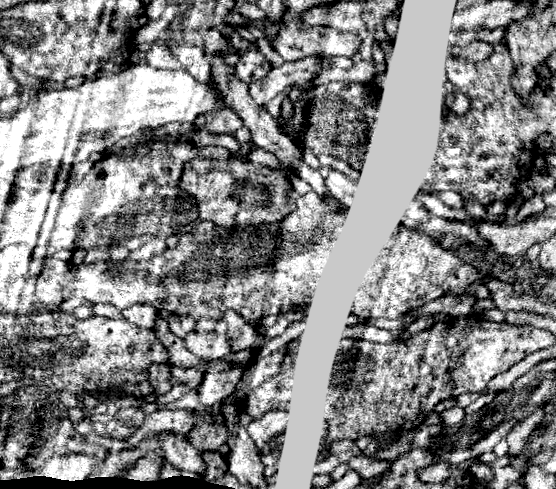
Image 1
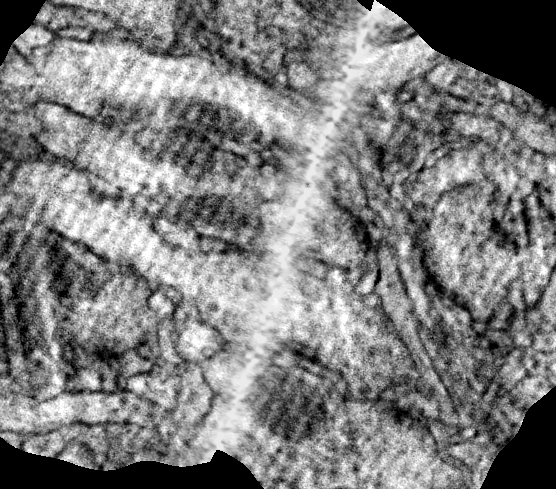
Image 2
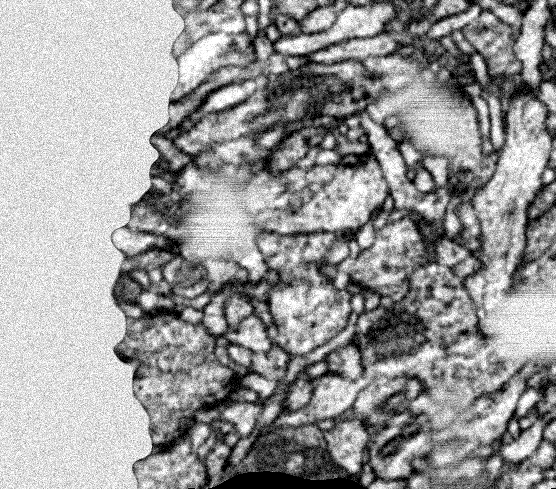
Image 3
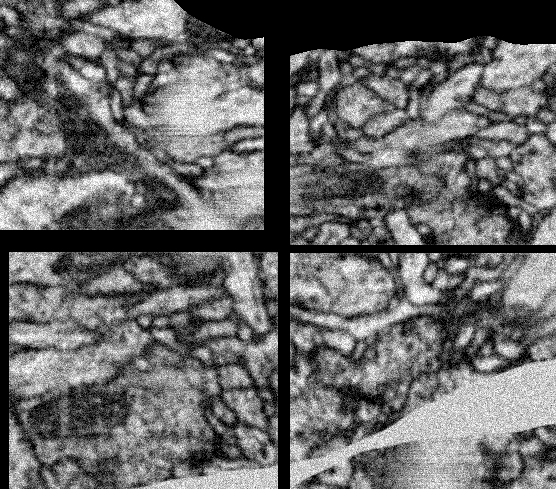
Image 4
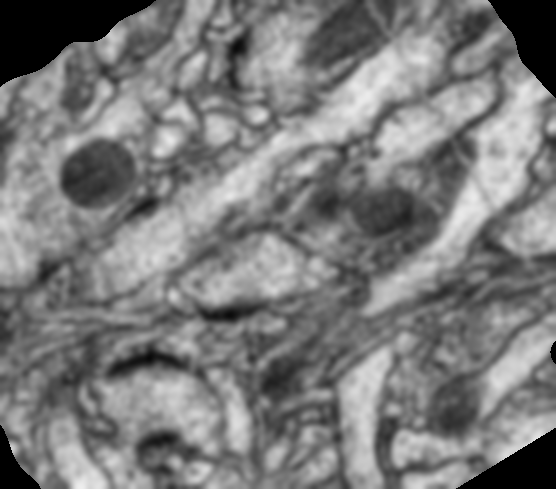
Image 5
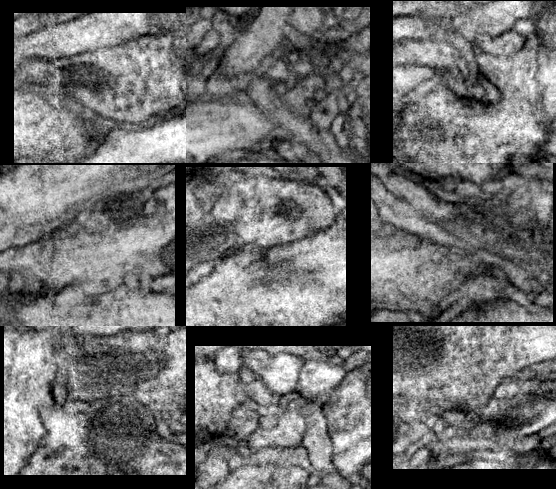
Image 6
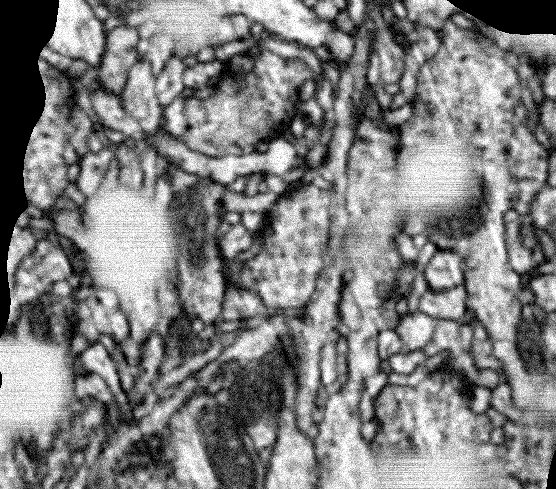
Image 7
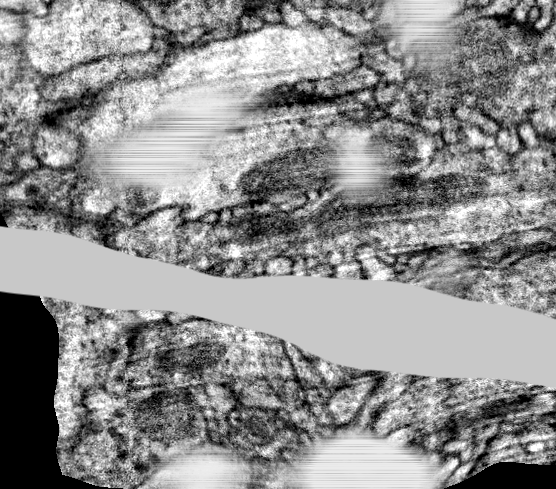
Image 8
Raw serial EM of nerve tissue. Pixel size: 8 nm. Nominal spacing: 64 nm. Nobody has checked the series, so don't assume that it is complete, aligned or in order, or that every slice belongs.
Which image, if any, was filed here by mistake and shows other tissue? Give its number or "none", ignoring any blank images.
none

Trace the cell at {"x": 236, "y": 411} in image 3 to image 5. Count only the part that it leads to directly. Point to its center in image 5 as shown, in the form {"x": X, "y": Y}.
{"x": 191, "y": 70}

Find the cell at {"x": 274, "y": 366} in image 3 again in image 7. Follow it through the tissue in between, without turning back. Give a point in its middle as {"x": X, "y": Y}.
{"x": 447, "y": 336}

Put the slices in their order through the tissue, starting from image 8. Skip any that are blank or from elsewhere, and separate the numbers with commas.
8, 1, 6, 2, 5, 7, 4, 3

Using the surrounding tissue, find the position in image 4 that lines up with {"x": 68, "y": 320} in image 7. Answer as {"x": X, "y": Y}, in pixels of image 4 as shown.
{"x": 204, "y": 46}

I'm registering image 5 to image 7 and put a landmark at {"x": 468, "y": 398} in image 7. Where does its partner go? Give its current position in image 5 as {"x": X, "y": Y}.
{"x": 242, "y": 42}

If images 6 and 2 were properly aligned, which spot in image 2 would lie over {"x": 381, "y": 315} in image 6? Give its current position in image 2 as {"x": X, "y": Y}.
{"x": 316, "y": 365}

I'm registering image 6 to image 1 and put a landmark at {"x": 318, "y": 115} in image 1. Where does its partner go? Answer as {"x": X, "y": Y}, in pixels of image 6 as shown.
{"x": 403, "y": 125}

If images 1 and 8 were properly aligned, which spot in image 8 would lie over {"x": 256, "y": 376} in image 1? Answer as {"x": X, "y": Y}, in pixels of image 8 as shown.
{"x": 378, "y": 398}

